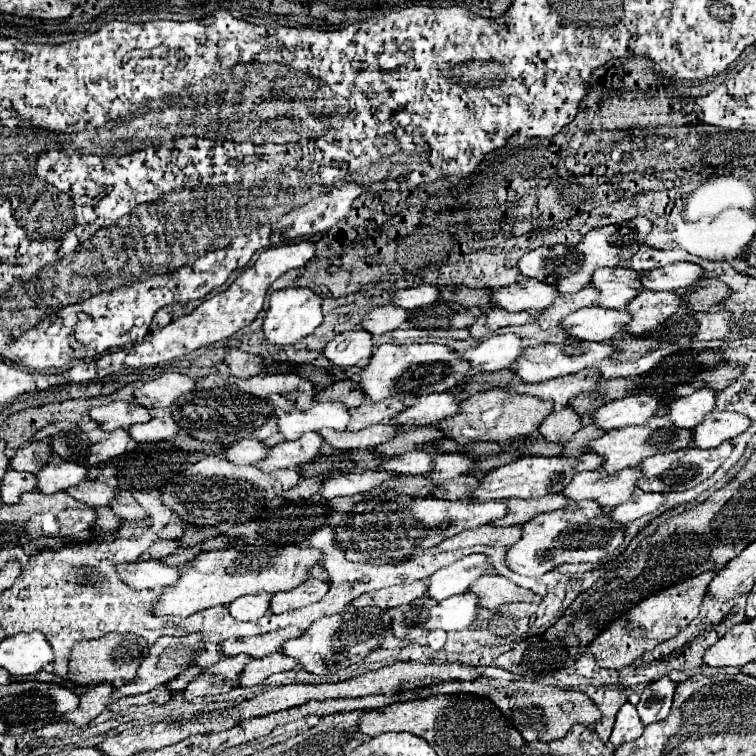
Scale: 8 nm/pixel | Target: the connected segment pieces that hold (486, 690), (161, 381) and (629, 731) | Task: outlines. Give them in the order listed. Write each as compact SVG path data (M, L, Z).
M476 678L476 694L490 698L504 712L504 716L512 720L512 724L524 736L526 742L560 740L568 734L568 730L574 724L592 726L602 718L596 704L584 692L562 690L556 686L542 686L530 680L506 682L506 680L496 680L496 678Z
M164 372L136 390L136 402L146 408L166 408L186 392L194 390L196 380L182 372Z
M626 702L626 704L618 710L618 714L616 714L616 722L614 722L614 730L612 730L610 742L612 742L614 746L620 746L620 744L624 744L624 742L636 740L642 732L644 732L644 724L640 722L636 708L634 708L630 702Z

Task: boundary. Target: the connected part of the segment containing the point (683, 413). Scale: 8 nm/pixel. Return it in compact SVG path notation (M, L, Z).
M700 388L690 396L674 400L668 410L670 420L678 428L696 428L696 424L700 424L700 420L716 408L716 396L716 390Z

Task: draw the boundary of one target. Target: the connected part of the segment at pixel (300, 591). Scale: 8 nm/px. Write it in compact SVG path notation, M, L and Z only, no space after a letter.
M310 578L304 584L300 584L300 588L288 590L288 592L276 592L272 596L272 604L270 610L274 614L282 614L286 610L294 610L294 608L302 608L302 606L310 606L314 602L318 602L326 592L330 590L328 582Z

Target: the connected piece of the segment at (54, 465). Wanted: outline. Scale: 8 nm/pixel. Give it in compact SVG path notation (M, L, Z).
M54 456L38 474L40 478L40 492L44 494L54 494L60 490L68 490L72 486L78 486L88 480L88 466L70 462L70 460L60 460Z

